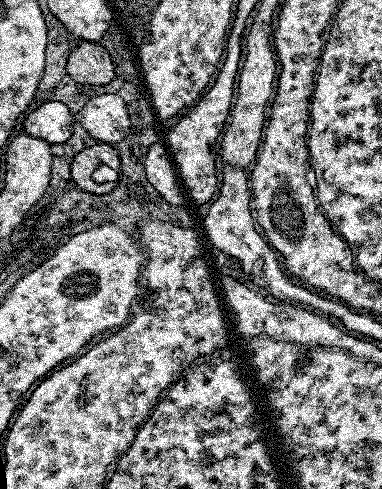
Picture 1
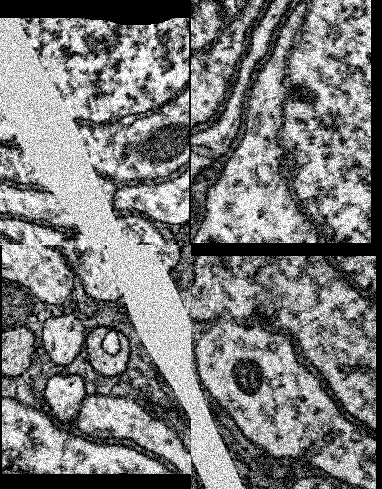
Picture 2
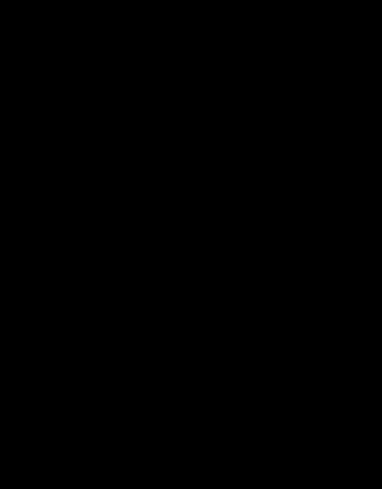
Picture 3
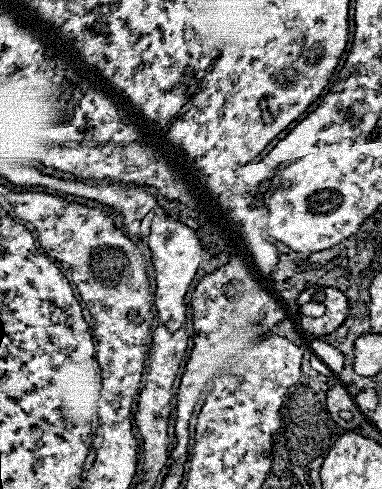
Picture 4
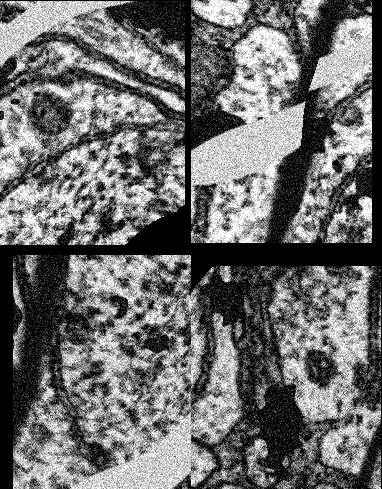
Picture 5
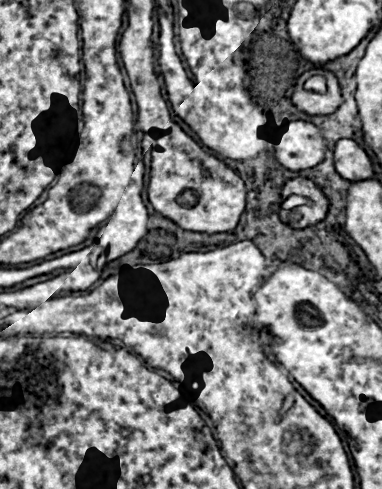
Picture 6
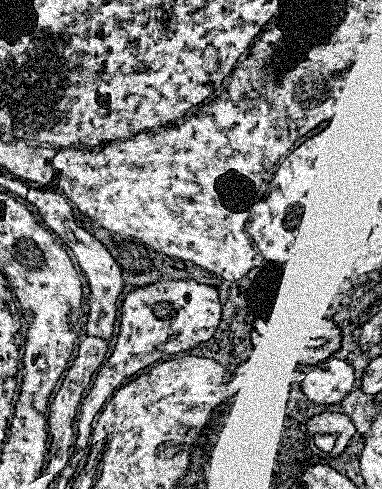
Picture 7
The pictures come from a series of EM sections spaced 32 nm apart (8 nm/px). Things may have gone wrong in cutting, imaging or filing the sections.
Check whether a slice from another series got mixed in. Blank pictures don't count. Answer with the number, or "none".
none

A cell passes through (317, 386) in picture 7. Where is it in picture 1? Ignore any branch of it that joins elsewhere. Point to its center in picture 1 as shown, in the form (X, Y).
(104, 117)

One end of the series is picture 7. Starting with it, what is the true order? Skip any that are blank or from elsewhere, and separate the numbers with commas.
7, 6, 5, 4, 2, 1

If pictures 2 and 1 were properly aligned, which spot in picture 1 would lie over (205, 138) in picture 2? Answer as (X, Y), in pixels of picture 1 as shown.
(271, 266)

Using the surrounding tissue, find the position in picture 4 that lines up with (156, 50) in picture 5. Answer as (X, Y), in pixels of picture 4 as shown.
(83, 145)

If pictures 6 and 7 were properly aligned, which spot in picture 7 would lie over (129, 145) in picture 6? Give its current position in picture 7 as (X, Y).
(74, 318)

